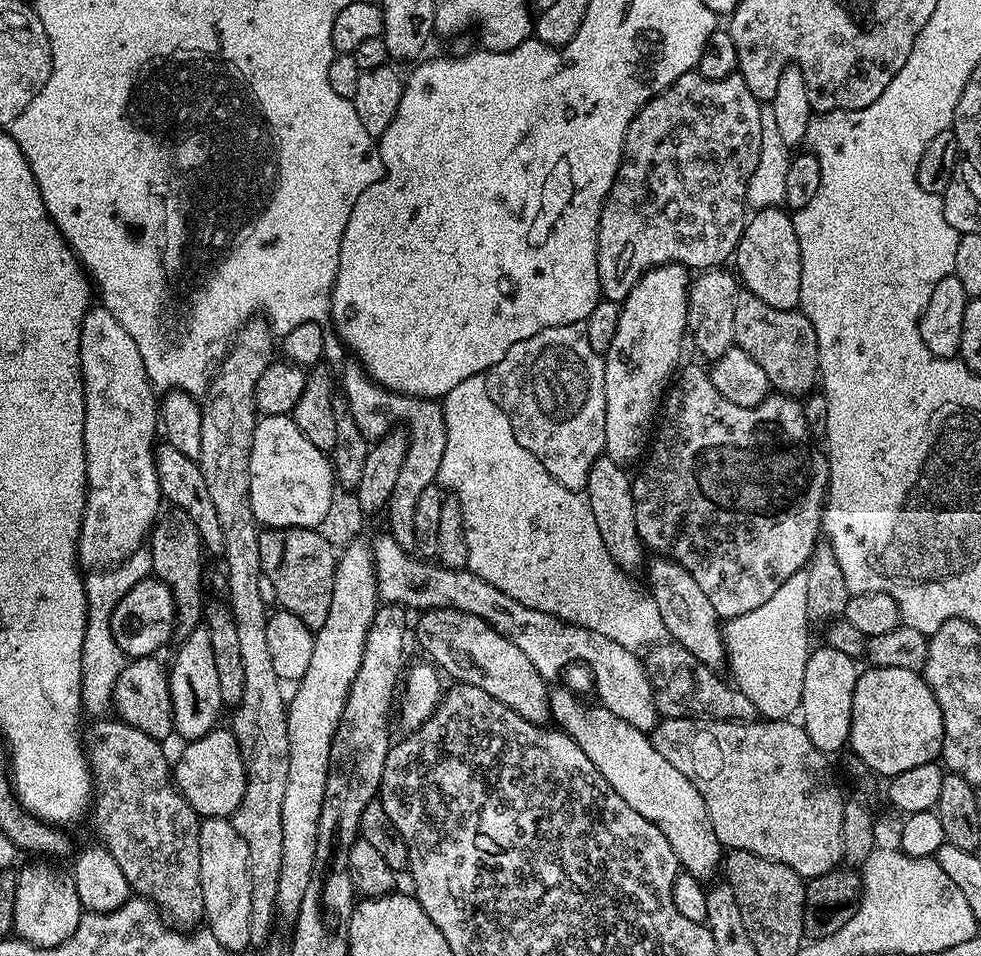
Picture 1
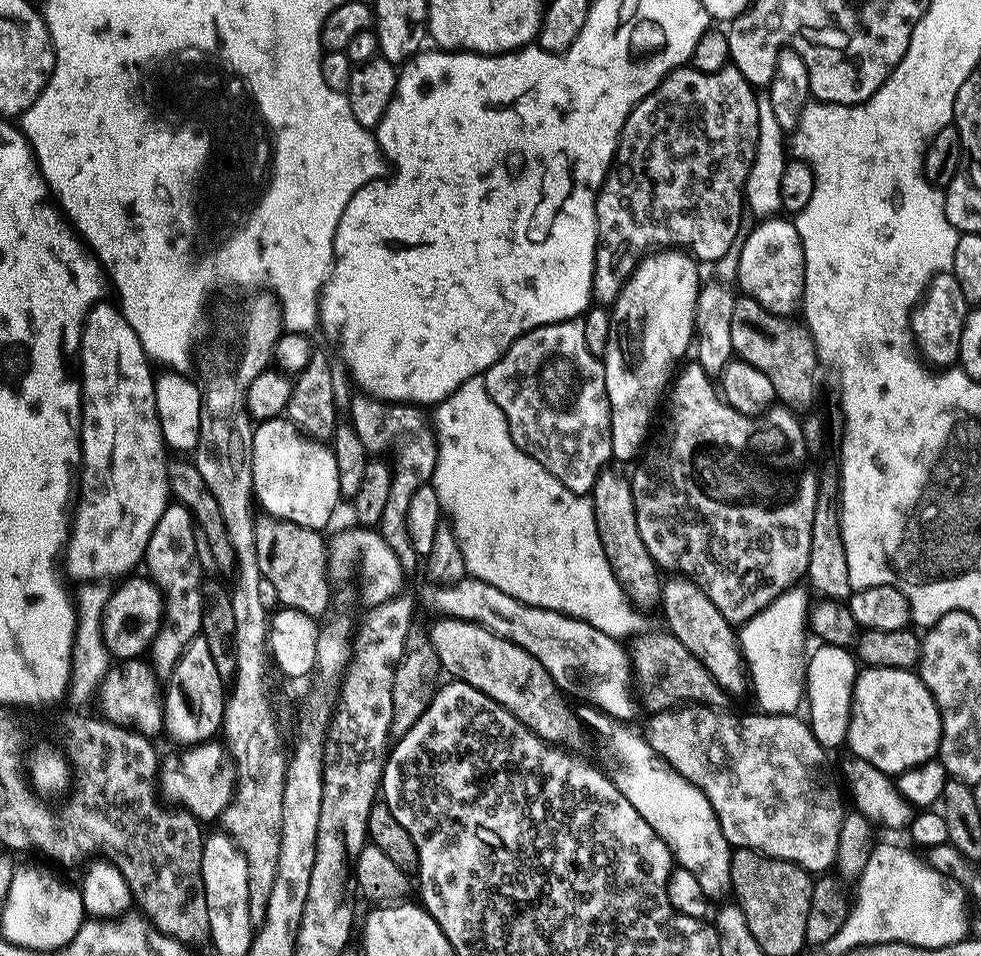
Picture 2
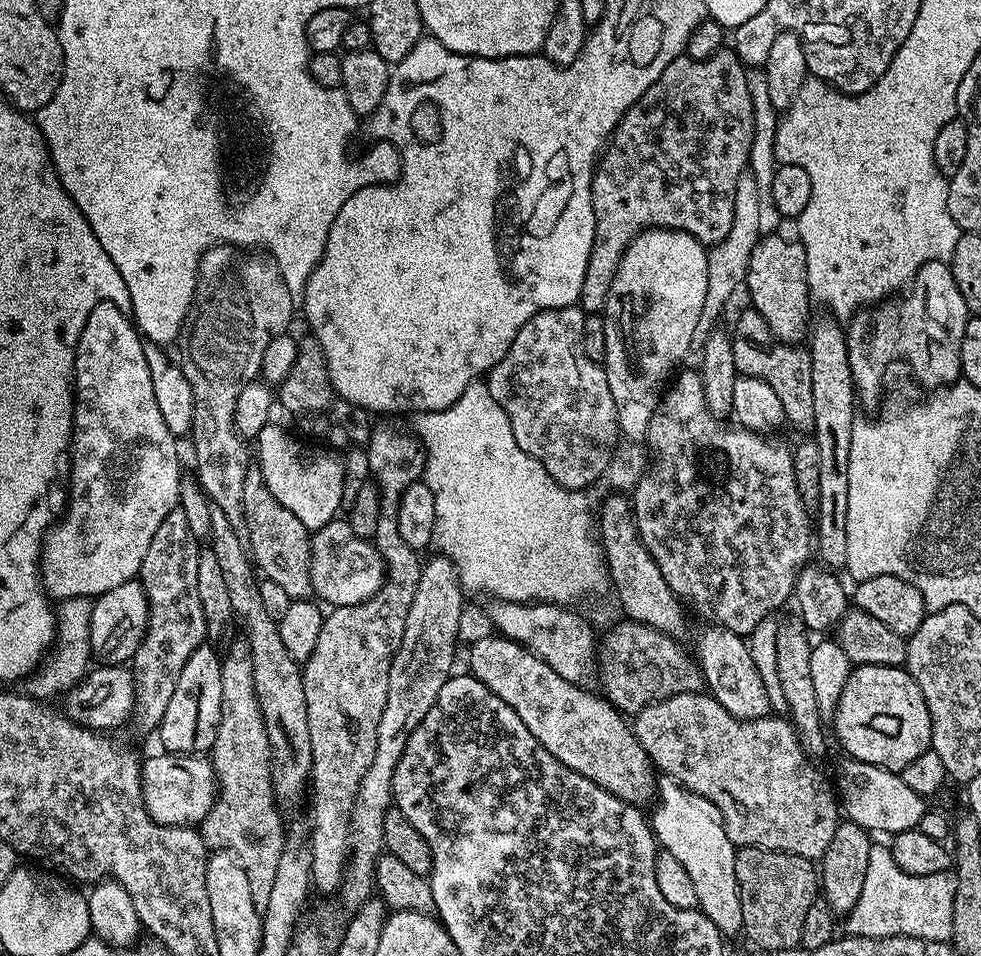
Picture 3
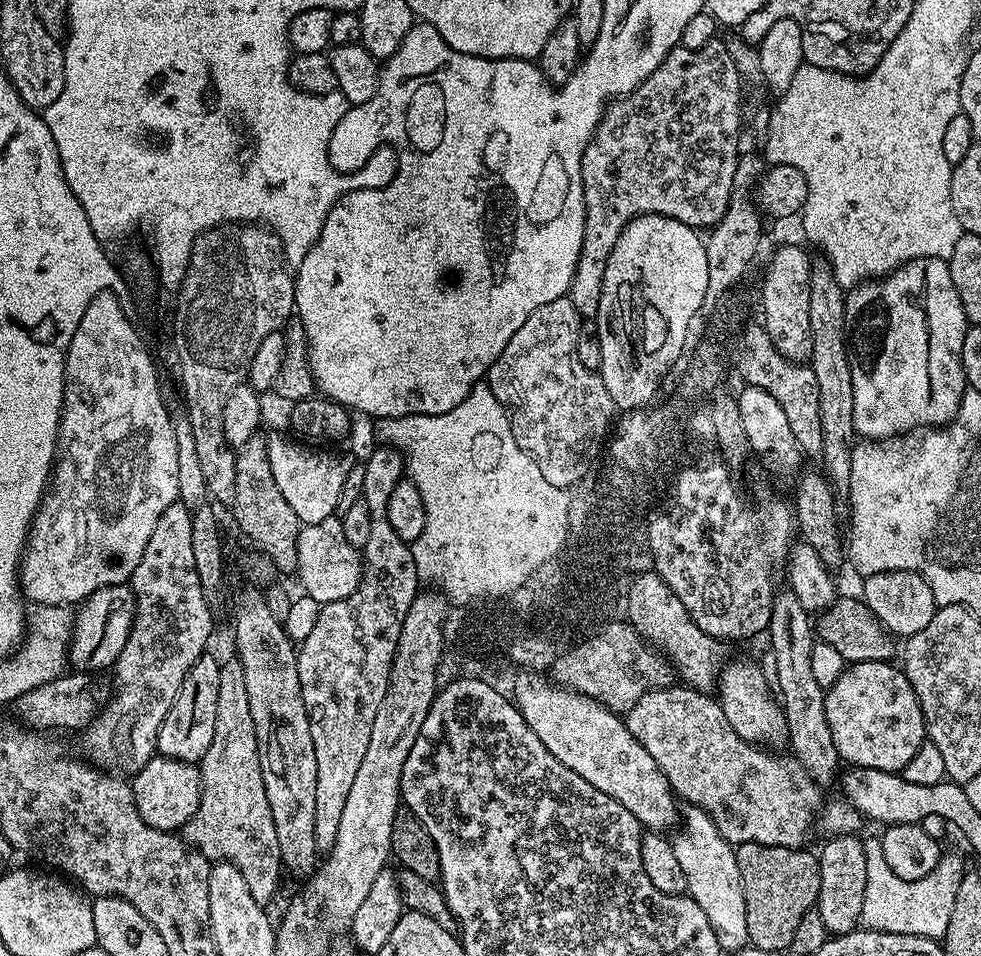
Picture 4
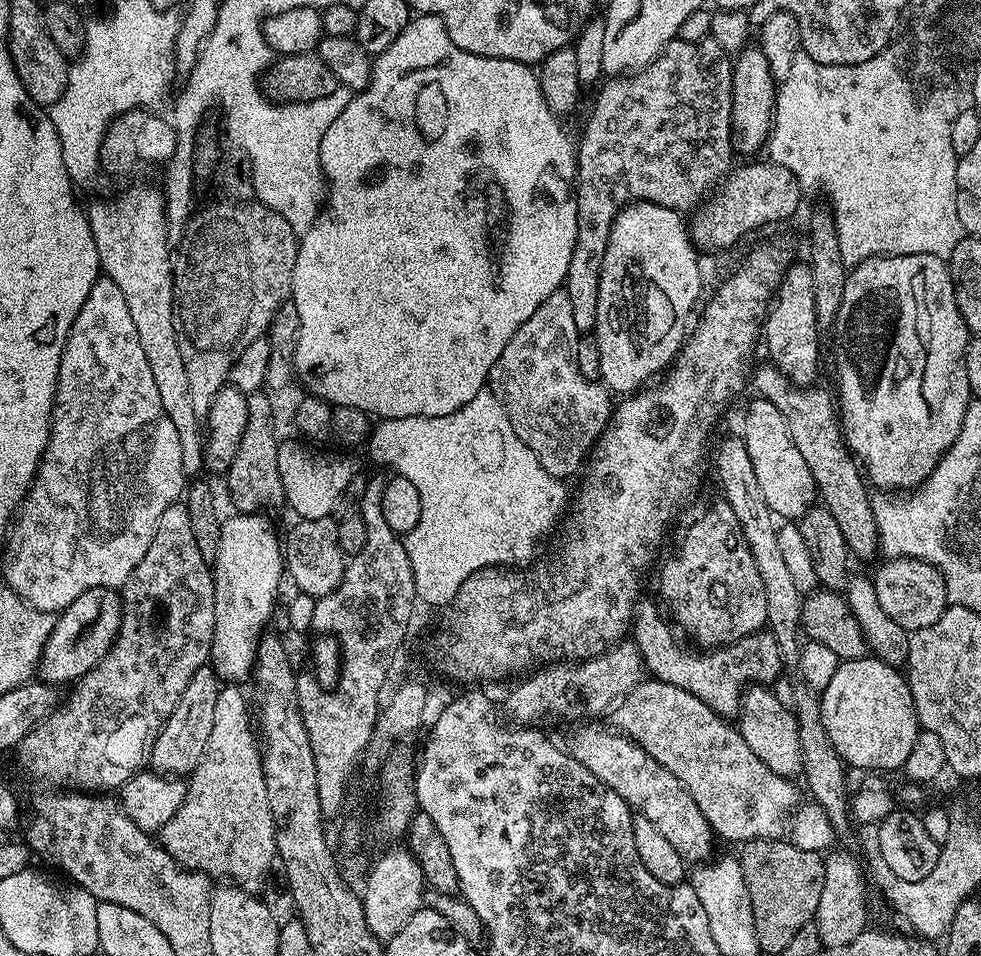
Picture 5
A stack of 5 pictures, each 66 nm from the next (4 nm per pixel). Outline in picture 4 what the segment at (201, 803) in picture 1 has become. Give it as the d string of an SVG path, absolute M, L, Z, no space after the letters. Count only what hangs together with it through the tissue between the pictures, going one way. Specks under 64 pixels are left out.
M155 755L142 771L131 777L134 806L142 814L142 822L163 832L175 833L198 810L200 801L200 769L169 756Z

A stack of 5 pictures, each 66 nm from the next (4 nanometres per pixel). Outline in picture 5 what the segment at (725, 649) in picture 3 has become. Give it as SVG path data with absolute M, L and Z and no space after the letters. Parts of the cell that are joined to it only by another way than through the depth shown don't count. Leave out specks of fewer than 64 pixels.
M753 684L745 687L740 700L740 715L738 717L740 737L774 770L774 774L796 778L802 772L802 746L798 746L798 722L795 711L791 707L778 702L771 687Z

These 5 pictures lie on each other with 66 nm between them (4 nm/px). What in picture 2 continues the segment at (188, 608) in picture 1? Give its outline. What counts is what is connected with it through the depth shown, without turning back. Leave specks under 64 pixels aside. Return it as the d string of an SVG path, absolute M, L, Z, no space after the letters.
M175 502L169 503L168 509L158 518L158 526L154 526L154 534L150 534L150 542L144 551L143 567L148 567L147 575L160 590L164 601L164 619L158 634L152 640L150 649L150 667L157 677L171 676L174 666L182 658L186 646L200 635L202 626L202 573L198 554L195 553L194 530L196 523L186 506Z

